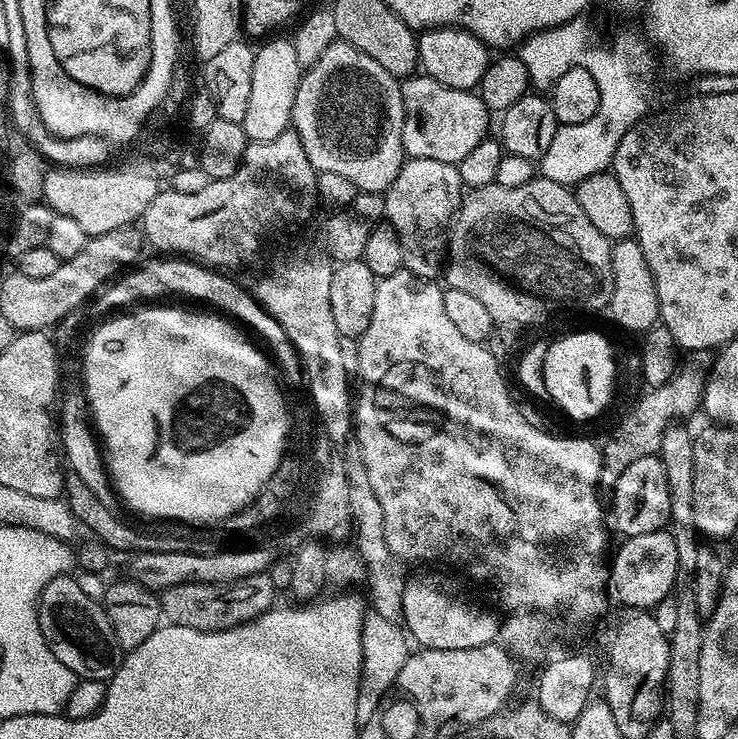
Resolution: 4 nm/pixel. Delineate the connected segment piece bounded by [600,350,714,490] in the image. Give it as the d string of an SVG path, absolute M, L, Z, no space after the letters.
M698 350L687 353L688 361L681 363L671 380L664 385L649 387L645 396L617 422L608 436L608 441L602 444L602 463L600 466L600 488L611 490L615 488L622 470L626 466L638 462L638 458L655 456L662 446L662 434L668 429L670 422L680 422L692 411L701 407L704 399L704 388L708 384L708 374L714 368L712 352Z

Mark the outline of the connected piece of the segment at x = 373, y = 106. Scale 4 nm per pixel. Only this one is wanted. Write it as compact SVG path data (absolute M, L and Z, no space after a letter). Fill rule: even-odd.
M337 39L335 44L326 46L318 62L314 62L312 68L303 69L298 94L294 94L291 127L300 135L302 150L306 150L310 166L314 166L317 173L333 172L342 174L342 178L350 178L361 192L387 192L406 159L402 146L404 99L400 85L401 81L386 74L374 58L362 54L362 50L350 46L345 40Z

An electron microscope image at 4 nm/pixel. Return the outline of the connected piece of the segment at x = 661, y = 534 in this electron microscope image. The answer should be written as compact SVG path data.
M661 530L650 534L627 537L624 545L610 560L610 584L616 587L616 596L628 610L652 610L658 602L669 599L676 586L678 549L674 546L671 531Z

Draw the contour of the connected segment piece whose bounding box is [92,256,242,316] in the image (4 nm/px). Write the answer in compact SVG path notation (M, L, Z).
M177 256L155 257L148 268L140 268L127 271L118 279L115 279L108 287L105 287L93 301L92 307L101 316L109 315L115 310L121 309L120 306L126 306L134 302L137 304L143 302L152 302L152 300L168 290L180 296L200 300L201 303L207 304L210 300L216 300L222 304L222 294L240 294L241 285L232 281L225 276L225 273L212 269L199 261Z

